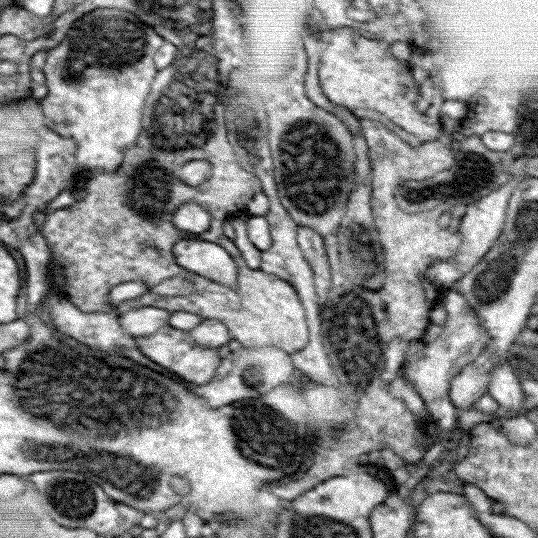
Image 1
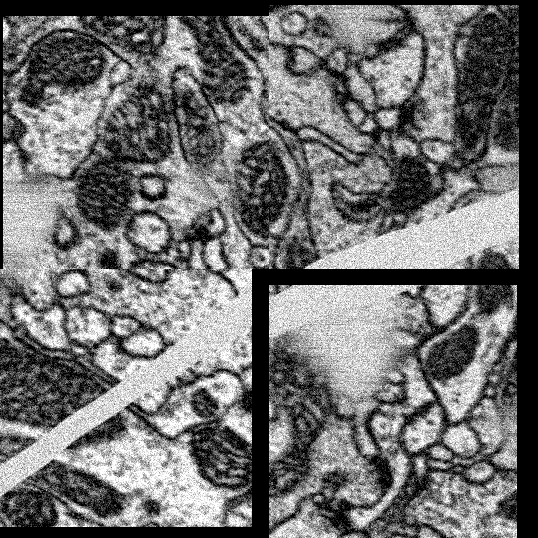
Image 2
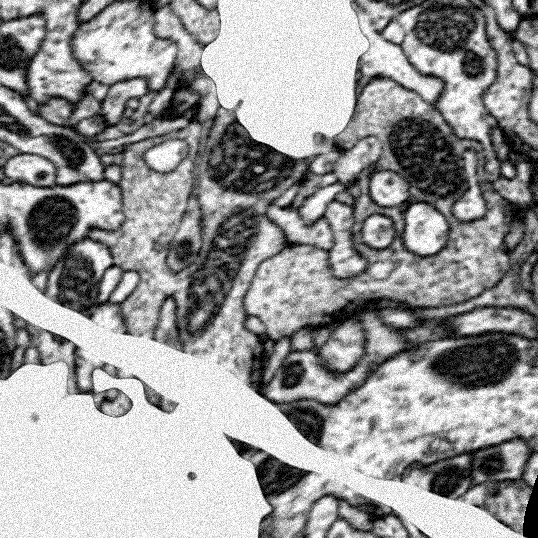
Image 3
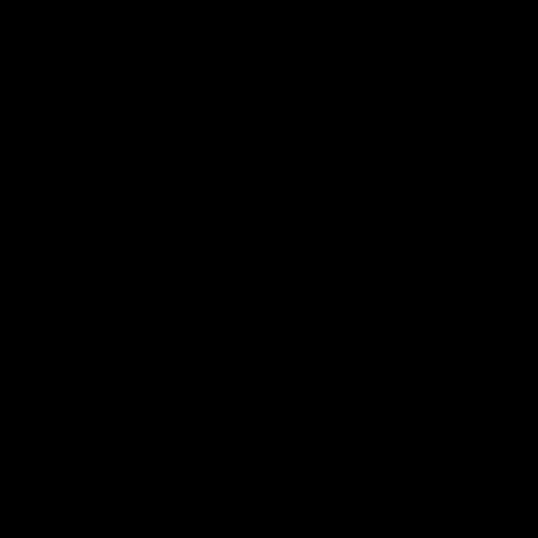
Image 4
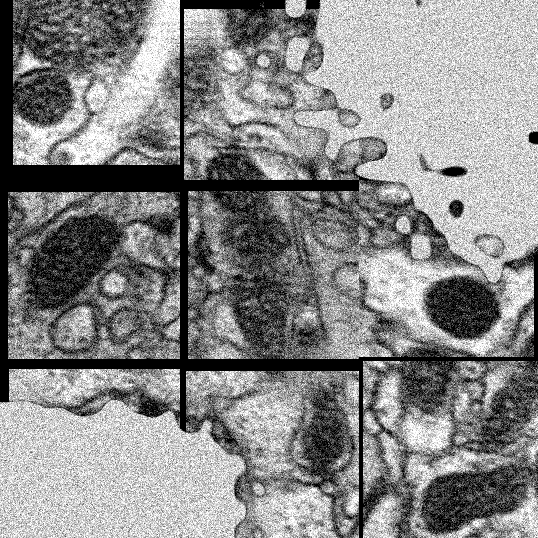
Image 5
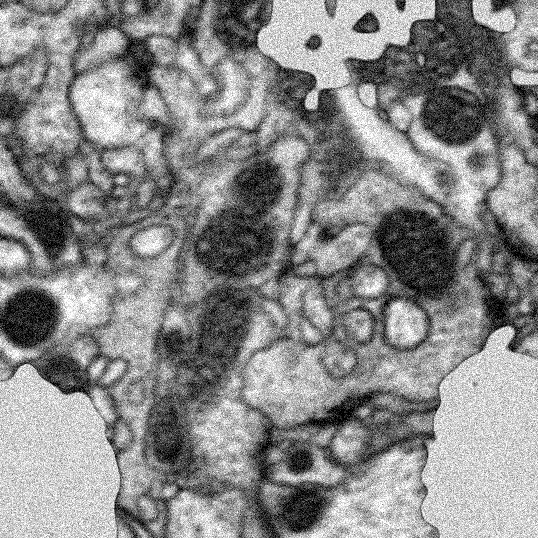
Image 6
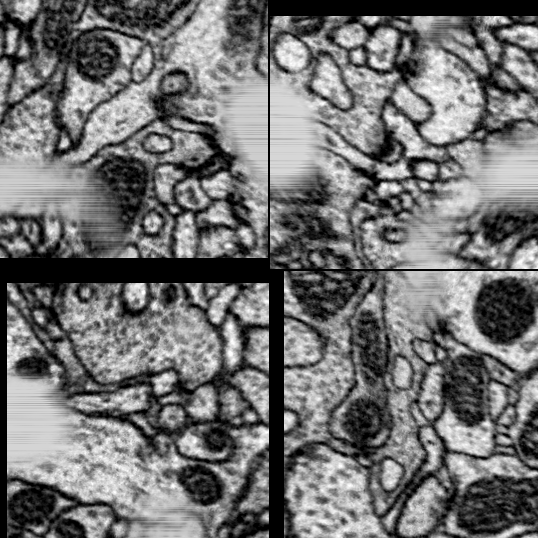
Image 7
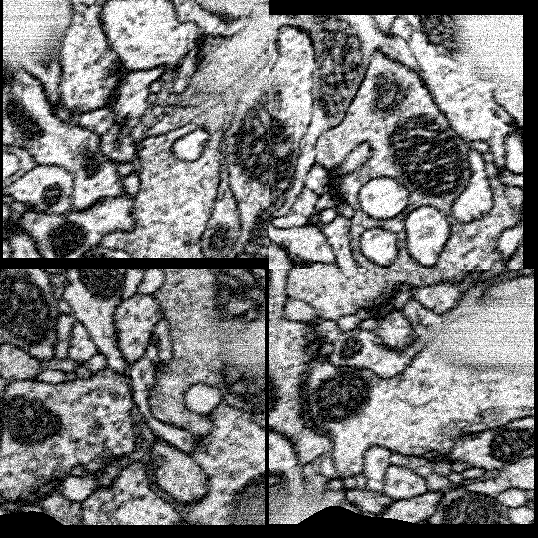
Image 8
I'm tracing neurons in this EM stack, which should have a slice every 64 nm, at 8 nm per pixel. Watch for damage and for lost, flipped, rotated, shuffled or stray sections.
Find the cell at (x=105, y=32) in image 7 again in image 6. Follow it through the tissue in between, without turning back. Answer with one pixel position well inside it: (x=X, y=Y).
(x=451, y=127)

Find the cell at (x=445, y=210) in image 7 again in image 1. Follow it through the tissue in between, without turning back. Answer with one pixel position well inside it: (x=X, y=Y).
(x=499, y=141)

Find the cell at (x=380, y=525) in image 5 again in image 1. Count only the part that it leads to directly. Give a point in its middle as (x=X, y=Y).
(x=390, y=522)

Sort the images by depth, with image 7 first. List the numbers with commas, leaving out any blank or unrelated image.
7, 5, 6, 3, 8, 2, 1

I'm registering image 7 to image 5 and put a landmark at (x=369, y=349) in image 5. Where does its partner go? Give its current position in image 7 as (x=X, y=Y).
(x=427, y=349)

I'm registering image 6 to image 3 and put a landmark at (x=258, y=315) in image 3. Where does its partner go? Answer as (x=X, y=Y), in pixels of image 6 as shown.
(x=261, y=409)

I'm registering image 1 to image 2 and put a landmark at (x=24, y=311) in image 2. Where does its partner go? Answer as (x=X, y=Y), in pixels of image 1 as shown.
(x=69, y=314)

